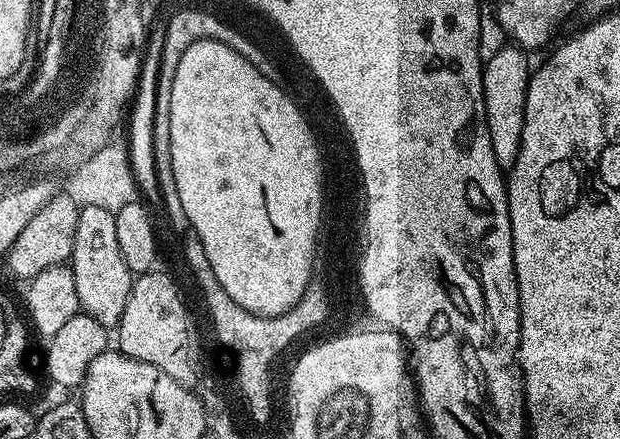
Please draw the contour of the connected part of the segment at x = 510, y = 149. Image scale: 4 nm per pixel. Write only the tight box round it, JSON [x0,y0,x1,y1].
[483,45,531,169]

